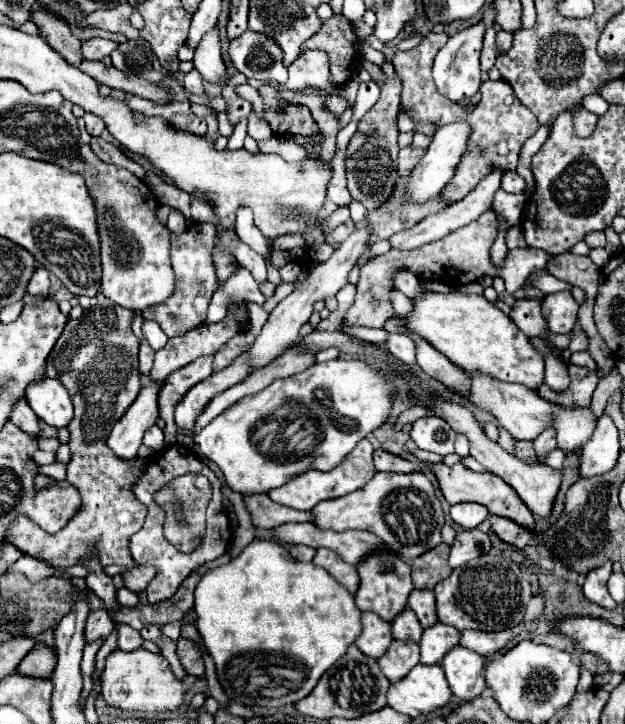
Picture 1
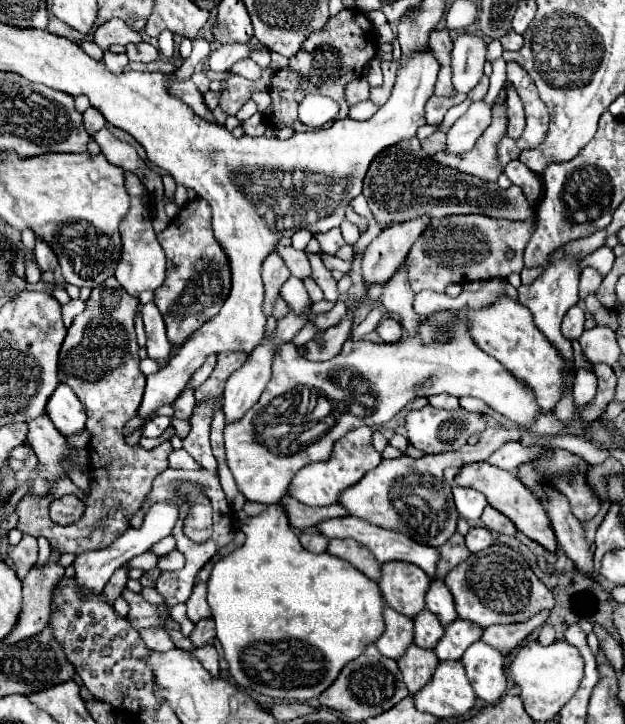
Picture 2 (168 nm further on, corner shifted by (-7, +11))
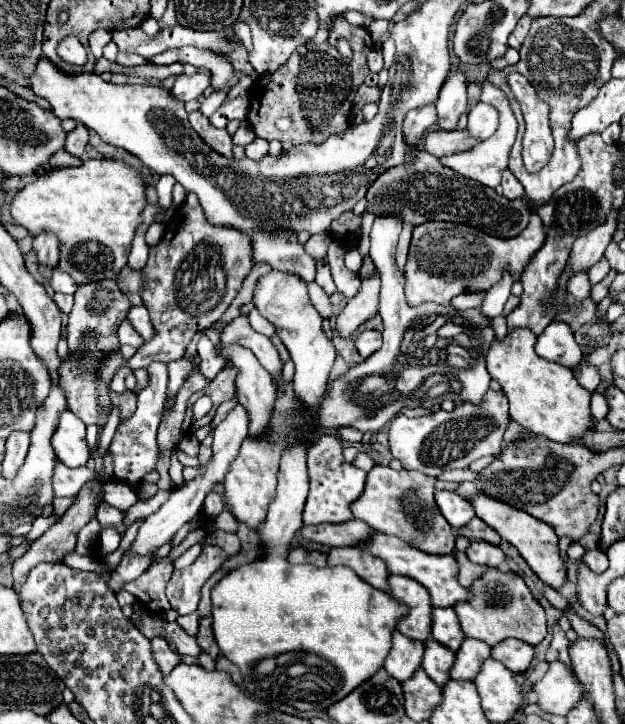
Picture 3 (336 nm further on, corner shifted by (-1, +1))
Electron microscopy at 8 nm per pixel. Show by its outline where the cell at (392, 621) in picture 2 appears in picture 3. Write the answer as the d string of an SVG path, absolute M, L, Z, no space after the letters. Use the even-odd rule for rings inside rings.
M395 631L393 633L393 647L391 647L389 655L385 657L383 667L395 679L405 681L421 665L421 651L423 651L421 641L409 639L409 637L401 635L399 631Z

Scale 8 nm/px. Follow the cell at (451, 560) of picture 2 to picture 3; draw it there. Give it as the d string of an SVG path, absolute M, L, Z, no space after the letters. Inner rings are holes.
M453 551L453 555L457 557L457 563L459 563L459 583L463 587L471 587L473 579L477 579L477 575L481 575L485 571L485 567L469 563L467 555L461 553L461 551Z

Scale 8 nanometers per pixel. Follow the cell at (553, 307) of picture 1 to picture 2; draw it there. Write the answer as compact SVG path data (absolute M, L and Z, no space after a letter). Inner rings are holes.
M579 305L571 307L571 309L567 311L563 323L561 323L561 333L563 333L563 337L567 337L569 341L579 339L581 333L583 333L583 329L585 329L583 323L585 323L585 311L583 311Z

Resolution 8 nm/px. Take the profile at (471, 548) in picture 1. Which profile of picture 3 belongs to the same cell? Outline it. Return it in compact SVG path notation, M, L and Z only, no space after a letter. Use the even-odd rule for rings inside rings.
M471 541L465 553L477 565L501 565L505 561L505 553L499 547L485 541Z

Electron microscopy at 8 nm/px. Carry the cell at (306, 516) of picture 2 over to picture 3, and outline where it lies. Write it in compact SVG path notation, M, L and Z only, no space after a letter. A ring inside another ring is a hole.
M351 519L345 523L319 523L319 525L303 525L301 535L307 541L315 541L327 547L347 547L359 543L365 535L369 535L371 527L363 521Z

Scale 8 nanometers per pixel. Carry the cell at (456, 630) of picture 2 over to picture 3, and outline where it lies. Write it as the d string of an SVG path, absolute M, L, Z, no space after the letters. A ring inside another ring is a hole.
M465 637L459 651L455 653L455 663L451 667L451 679L465 679L471 681L473 675L477 675L477 667L489 657L491 647L487 643L481 643L479 639Z

